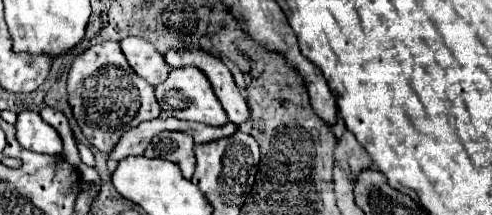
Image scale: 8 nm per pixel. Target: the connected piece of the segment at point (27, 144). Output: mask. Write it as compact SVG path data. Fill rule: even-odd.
M22 111L18 115L16 137L24 149L46 155L62 153L62 139L58 131L52 125L48 125L36 111Z

